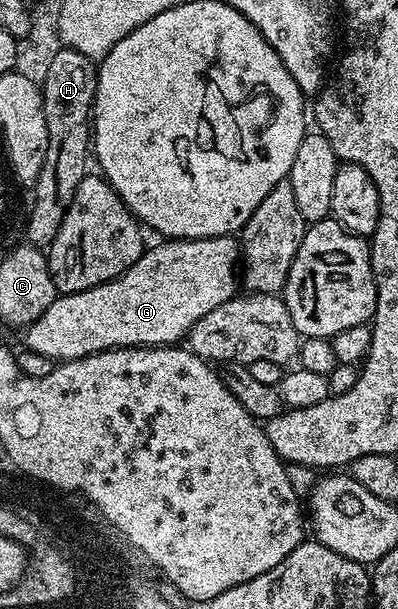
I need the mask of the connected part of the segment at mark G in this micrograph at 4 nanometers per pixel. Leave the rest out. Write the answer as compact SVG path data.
M221 235L220 237L208 237L207 239L171 239L169 241L158 241L155 247L147 246L143 250L142 255L138 258L130 268L124 272L118 279L113 279L107 283L96 285L87 291L80 293L72 293L71 295L59 294L52 305L48 305L48 309L44 312L37 323L30 324L25 328L26 335L25 346L32 351L39 351L44 357L55 361L65 361L68 359L79 359L80 357L88 357L95 355L101 351L108 349L116 349L117 347L169 347L178 345L189 336L192 325L196 321L200 321L200 317L204 317L204 313L212 313L212 309L216 309L216 305L224 305L224 301L233 299L240 287L240 243L234 235Z

